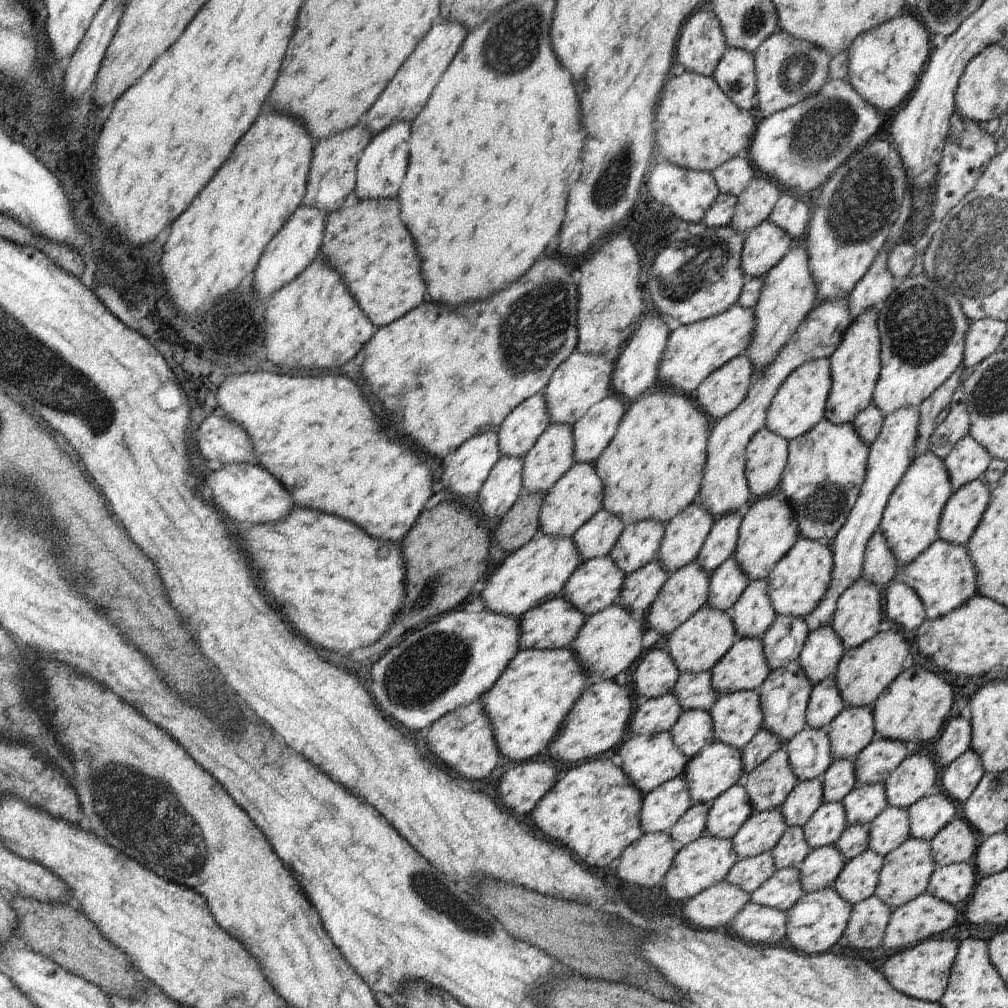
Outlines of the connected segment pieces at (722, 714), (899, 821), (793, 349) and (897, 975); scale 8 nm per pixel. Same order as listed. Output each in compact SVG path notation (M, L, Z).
M736 691L722 695L708 711L712 717L714 738L740 750L756 736L762 726L762 711L758 691Z
M888 805L869 822L868 849L885 857L906 842L910 836L907 809Z
M846 299L822 300L808 313L786 346L778 351L774 362L759 377L752 380L746 398L730 414L716 421L707 442L707 459L703 479L696 496L699 502L716 521L728 513L738 512L750 500L750 489L745 477L746 447L752 435L765 426L766 415L778 387L783 380L801 364L816 359L828 359L838 348L842 335L852 324Z
M926 939L898 952L882 966L886 980L906 996L938 1003L948 984L948 977L954 962L959 942L956 940Z

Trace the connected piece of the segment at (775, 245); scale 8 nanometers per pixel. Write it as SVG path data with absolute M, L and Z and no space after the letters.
M766 220L746 234L741 250L744 274L764 277L789 252L793 238L777 225Z

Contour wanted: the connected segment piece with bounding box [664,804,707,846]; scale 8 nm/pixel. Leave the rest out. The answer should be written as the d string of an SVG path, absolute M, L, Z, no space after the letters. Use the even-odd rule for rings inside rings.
M693 804L673 827L665 830L678 844L686 846L692 841L706 835L705 807L702 804Z

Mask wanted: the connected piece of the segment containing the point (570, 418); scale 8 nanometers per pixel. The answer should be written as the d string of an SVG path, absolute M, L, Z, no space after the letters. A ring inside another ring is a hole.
M574 351L553 373L542 393L549 412L550 424L573 425L590 410L590 407L612 396L611 378L614 356L591 355Z

